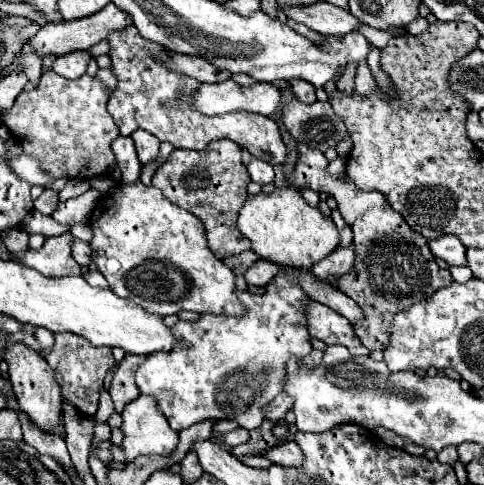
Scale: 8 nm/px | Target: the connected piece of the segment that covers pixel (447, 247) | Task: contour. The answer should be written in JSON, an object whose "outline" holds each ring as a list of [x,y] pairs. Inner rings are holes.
{"outline":[[[441,236],[429,242],[429,248],[435,258],[443,258],[449,266],[465,266],[465,246],[455,236]]]}

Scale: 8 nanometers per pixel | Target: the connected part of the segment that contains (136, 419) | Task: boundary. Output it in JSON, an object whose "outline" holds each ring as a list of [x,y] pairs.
{"outline":[[[139,396],[133,404],[127,404],[123,410],[123,442],[121,450],[125,452],[125,464],[135,460],[141,454],[171,456],[177,448],[179,436],[173,432],[155,406],[153,396]]]}

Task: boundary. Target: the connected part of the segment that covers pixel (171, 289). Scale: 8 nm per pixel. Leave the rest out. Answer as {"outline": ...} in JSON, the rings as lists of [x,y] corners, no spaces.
{"outline":[[[141,180],[137,184],[119,184],[115,192],[101,196],[91,212],[89,226],[93,230],[93,240],[89,242],[93,248],[93,262],[117,296],[131,298],[135,304],[141,304],[145,310],[159,316],[179,314],[183,310],[225,316],[245,314],[245,306],[237,296],[235,274],[209,250],[201,220],[169,202],[155,186],[145,186]]]}

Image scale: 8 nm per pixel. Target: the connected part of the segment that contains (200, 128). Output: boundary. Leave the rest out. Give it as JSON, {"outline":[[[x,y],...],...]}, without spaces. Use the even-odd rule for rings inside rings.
{"outline":[[[135,26],[113,30],[105,40],[111,46],[111,72],[117,76],[117,88],[109,96],[107,110],[119,126],[121,136],[131,136],[135,130],[141,128],[157,136],[161,142],[169,142],[175,148],[189,148],[197,152],[201,152],[215,140],[229,138],[241,148],[249,150],[255,158],[261,158],[273,166],[283,164],[287,148],[281,140],[281,132],[275,120],[253,112],[227,112],[221,116],[205,116],[189,108],[189,96],[197,92],[201,82],[189,76],[181,76],[181,72],[173,72],[165,68],[165,64],[155,60],[155,56],[165,52],[161,44],[153,44],[151,40],[141,38]],[[169,100],[181,100],[181,104],[177,108],[171,108],[167,106]]]}

